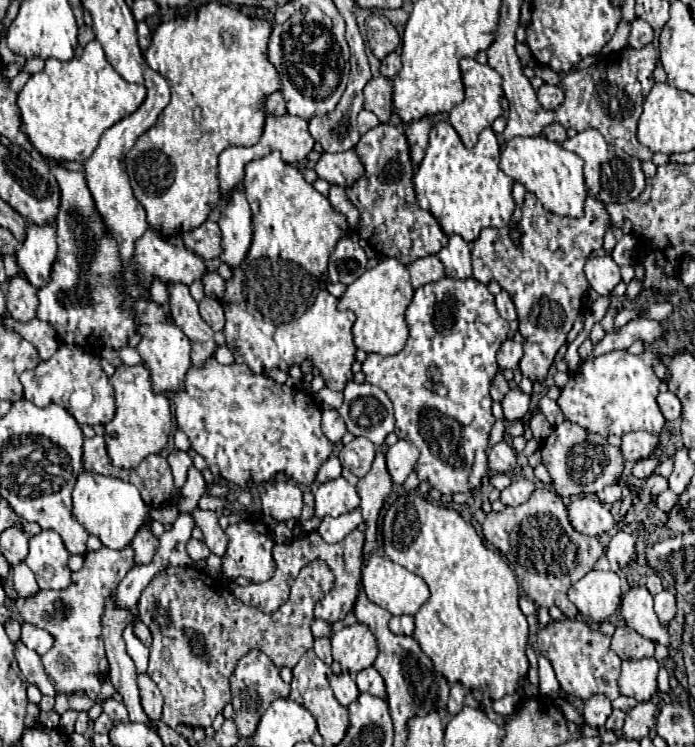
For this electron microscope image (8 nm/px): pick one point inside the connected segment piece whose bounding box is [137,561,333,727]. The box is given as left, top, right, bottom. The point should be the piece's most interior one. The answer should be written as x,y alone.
200,630

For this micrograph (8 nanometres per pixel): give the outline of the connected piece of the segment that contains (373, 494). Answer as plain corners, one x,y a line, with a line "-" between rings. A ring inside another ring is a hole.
383,443
377,453
375,453
375,461
369,469
369,473
365,477
359,479
357,483
357,493
361,497
361,515
365,521
365,547
363,553
371,553
377,547
375,541
375,533
377,533
377,517
379,511
383,507
385,497
389,495
393,481
389,477
387,465
385,465
385,449
387,443

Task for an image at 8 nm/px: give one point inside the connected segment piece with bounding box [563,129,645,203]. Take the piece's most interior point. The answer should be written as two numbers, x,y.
613,176

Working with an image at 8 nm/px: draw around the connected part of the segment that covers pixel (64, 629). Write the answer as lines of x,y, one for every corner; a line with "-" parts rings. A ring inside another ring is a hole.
127,545
125,549
99,549
89,551
85,555
83,567
71,575
71,585
63,591
39,591
37,595
17,601
23,621
29,621
41,629
47,629
55,643
41,657
45,673
53,679
55,689
61,693
83,691
91,699
99,697
101,677
99,677
99,661
105,655
105,645
101,637
101,615
103,603
109,593
113,593
125,573
133,567
133,549

